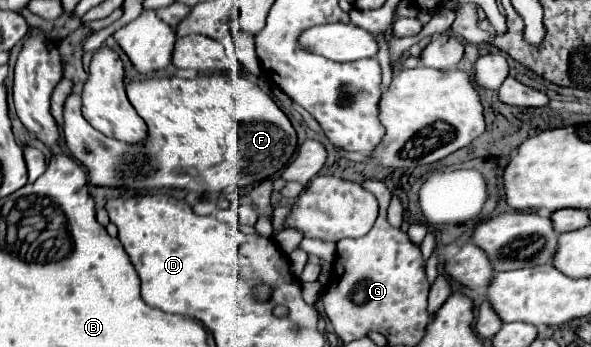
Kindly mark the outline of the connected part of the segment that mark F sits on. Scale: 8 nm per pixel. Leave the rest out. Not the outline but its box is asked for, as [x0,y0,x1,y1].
[64,74,298,192]

